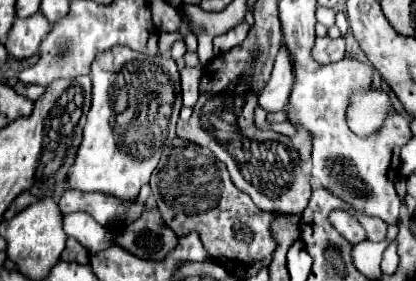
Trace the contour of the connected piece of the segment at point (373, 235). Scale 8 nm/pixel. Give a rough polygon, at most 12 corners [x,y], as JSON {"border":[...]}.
{"border":[[361,213],[371,241],[383,241],[387,235],[387,223],[383,219]]}

